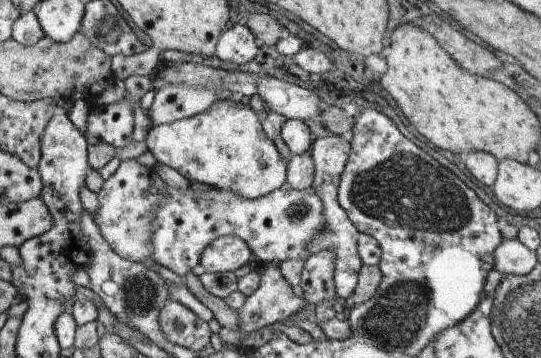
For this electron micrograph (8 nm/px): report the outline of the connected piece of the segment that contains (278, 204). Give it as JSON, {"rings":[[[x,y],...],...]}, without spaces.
{"rings":[[[216,187],[202,194],[191,188],[167,188],[164,202],[152,212],[149,243],[152,244],[152,260],[178,276],[190,270],[198,271],[204,249],[218,237],[235,234],[247,242],[261,265],[279,265],[288,258],[303,261],[310,258],[311,245],[328,232],[325,204],[313,187],[298,191],[294,187],[281,187],[254,200]]]}

